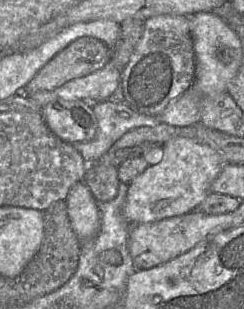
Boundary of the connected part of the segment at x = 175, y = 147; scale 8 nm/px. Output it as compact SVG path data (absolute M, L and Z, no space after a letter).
M174 137L162 149L161 160L128 184L123 214L130 225L156 222L198 210L226 164L214 149L186 137Z

